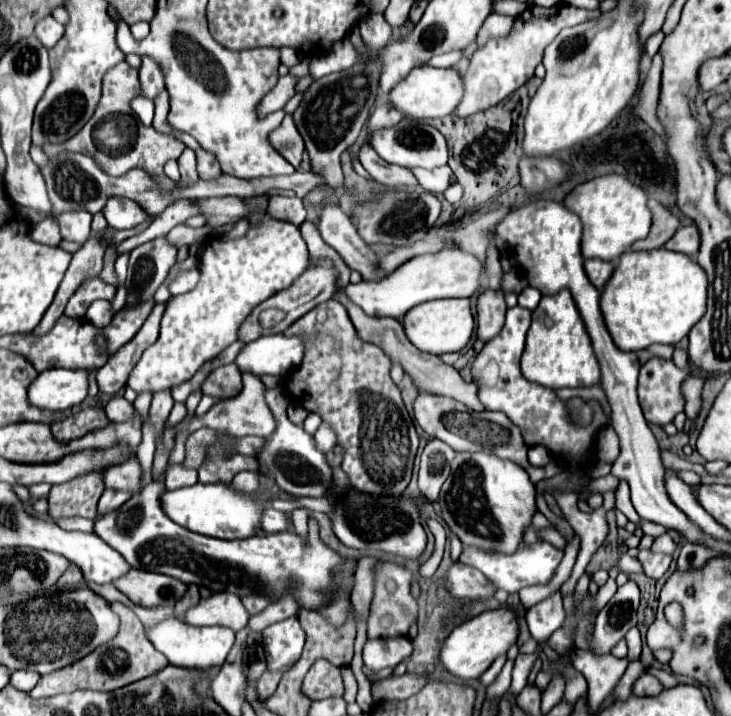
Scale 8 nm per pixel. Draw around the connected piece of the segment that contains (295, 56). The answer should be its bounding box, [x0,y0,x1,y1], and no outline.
[280,47,300,68]

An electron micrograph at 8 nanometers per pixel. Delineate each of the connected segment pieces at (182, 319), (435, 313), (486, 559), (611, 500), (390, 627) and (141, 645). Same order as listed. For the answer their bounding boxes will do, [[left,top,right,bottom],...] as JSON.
[[128,216,310,392],[404,298,474,354],[460,542,564,594],[548,489,615,594],[367,564,418,639],[30,602,168,698]]

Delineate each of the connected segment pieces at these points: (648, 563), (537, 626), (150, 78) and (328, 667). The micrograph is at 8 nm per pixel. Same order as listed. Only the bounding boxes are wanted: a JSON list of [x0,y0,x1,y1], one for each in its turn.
[[638,550,672,580],[525,590,564,642],[140,58,164,100],[302,660,344,700]]

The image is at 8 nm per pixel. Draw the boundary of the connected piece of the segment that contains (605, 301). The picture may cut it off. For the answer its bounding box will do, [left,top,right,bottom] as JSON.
[600,250,708,352]

